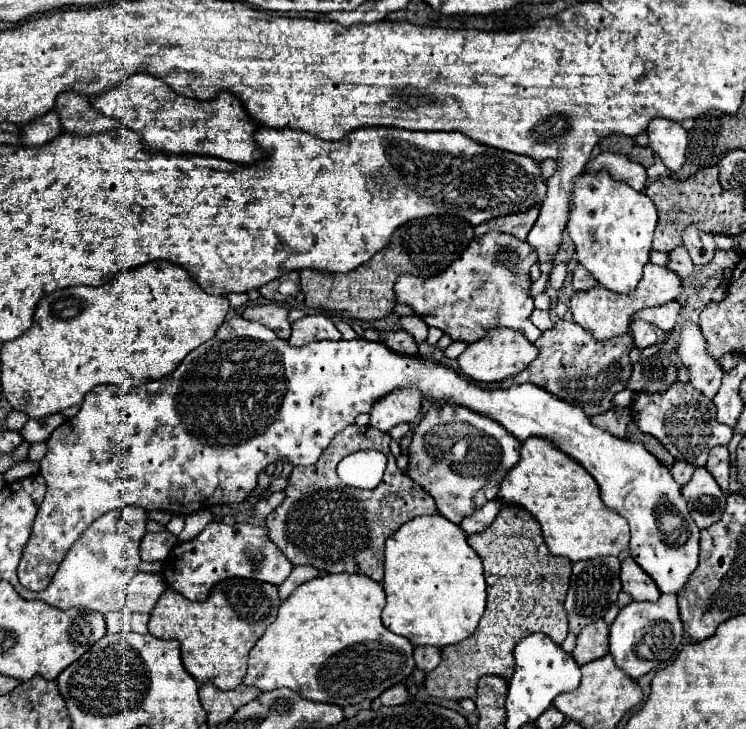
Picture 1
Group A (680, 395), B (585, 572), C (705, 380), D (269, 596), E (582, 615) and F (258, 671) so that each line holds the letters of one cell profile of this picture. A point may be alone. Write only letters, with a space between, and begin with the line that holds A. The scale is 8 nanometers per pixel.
A
B E
C
D
F

